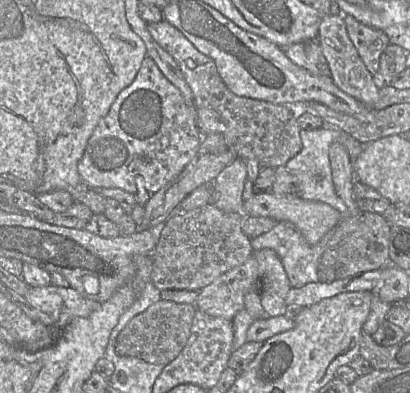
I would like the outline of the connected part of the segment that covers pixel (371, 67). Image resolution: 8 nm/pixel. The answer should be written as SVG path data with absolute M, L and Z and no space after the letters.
M353 16L345 17L349 38L369 72L375 75L379 70L380 57L390 44L388 36L381 30L366 26Z

